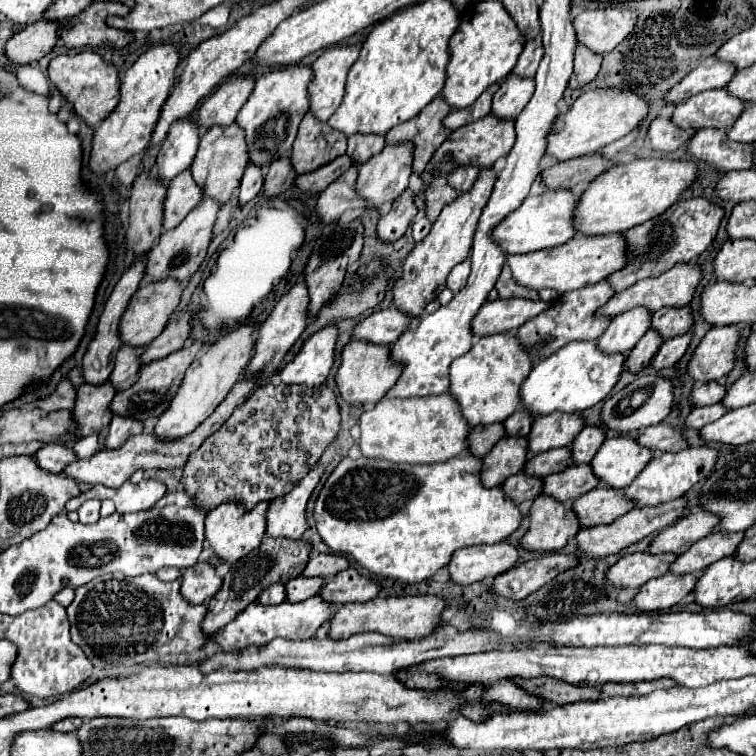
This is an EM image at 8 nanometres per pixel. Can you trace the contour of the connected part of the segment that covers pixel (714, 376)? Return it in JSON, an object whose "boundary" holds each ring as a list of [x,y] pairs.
{"boundary":[[[738,325],[710,329],[690,361],[690,377],[696,381],[718,381],[726,377],[736,363],[740,333],[742,329]]]}

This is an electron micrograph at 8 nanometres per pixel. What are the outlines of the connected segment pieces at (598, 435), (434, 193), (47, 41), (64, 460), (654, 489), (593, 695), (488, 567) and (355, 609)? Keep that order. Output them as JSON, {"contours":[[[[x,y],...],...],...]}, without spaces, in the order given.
{"contours":[[[[596,425],[584,427],[582,433],[572,443],[572,463],[590,463],[590,459],[594,459],[604,439],[606,435],[602,427],[596,427]]],[[[434,183],[426,189],[426,217],[430,221],[436,221],[436,217],[440,215],[442,207],[450,201],[456,199],[456,191],[448,185],[448,183]]],[[[44,19],[34,25],[28,25],[24,31],[16,33],[6,43],[6,55],[14,63],[20,63],[20,65],[40,61],[56,45],[58,27],[60,27],[60,23],[44,21]]],[[[50,443],[46,447],[42,447],[34,459],[38,461],[38,465],[44,469],[44,471],[50,471],[50,473],[62,473],[66,465],[78,461],[78,455],[70,449],[70,447],[64,447],[64,445],[58,445],[58,443]]],[[[706,445],[686,447],[678,453],[660,453],[646,465],[646,469],[634,479],[634,483],[630,483],[624,489],[624,493],[636,501],[636,507],[666,503],[670,499],[682,497],[692,485],[696,485],[700,479],[710,475],[712,467],[716,465],[716,459],[718,459],[718,449]]],[[[536,677],[536,679],[512,679],[518,687],[544,697],[544,701],[554,705],[568,705],[574,701],[594,701],[600,697],[600,691],[590,687],[568,685],[564,681],[556,681],[550,677]]],[[[508,541],[494,545],[474,545],[454,553],[448,571],[450,579],[460,585],[470,585],[488,577],[498,577],[514,567],[518,561],[518,549]]],[[[402,595],[402,597],[376,597],[368,603],[348,603],[336,611],[330,621],[330,637],[332,639],[348,639],[350,635],[376,631],[394,639],[416,639],[430,635],[438,623],[440,615],[446,609],[446,599],[436,595]]]]}

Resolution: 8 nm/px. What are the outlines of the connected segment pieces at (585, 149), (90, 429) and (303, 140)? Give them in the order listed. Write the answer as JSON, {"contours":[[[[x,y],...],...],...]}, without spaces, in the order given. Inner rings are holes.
{"contours":[[[[626,89],[584,91],[566,113],[558,115],[554,129],[548,135],[546,155],[558,161],[592,155],[598,149],[606,147],[608,143],[630,133],[648,115],[648,109],[650,109],[650,103],[644,97],[638,97],[636,93]]],[[[104,381],[102,385],[82,383],[78,387],[74,417],[78,421],[76,433],[80,437],[100,433],[102,427],[110,425],[110,419],[112,419],[110,403],[114,395],[116,395],[116,389],[108,381]]],[[[308,111],[300,123],[292,149],[292,165],[296,173],[310,173],[344,153],[346,135],[342,135],[342,131],[334,131],[326,121],[316,119]]]]}

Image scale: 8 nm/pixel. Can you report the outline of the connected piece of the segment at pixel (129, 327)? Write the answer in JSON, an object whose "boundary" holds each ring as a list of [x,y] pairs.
{"boundary":[[[178,279],[144,281],[140,285],[138,293],[132,297],[128,309],[122,315],[122,323],[120,323],[120,339],[122,339],[122,343],[144,347],[152,339],[156,339],[162,333],[162,329],[166,327],[166,323],[168,323],[170,315],[174,313],[174,309],[178,307],[180,297],[182,297],[182,289],[184,289],[184,283],[178,281]]]}

